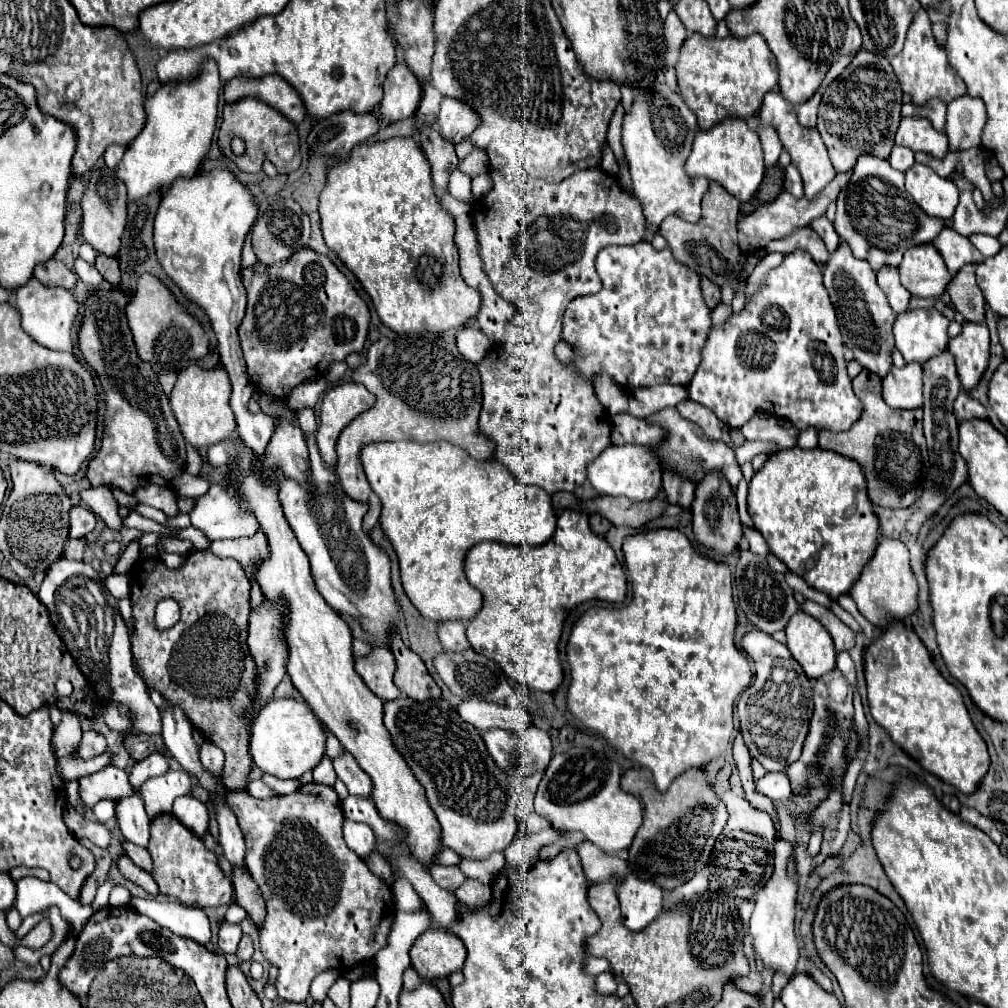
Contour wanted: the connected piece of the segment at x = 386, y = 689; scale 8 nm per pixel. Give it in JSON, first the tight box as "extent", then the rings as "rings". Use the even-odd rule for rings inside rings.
{"extent":[355,648,399,700],"rings":[[[375,648],[371,650],[369,656],[355,656],[355,670],[359,676],[363,676],[363,682],[383,700],[395,700],[399,698],[399,690],[393,684],[393,674],[395,674],[395,656],[391,650],[385,648]]]}

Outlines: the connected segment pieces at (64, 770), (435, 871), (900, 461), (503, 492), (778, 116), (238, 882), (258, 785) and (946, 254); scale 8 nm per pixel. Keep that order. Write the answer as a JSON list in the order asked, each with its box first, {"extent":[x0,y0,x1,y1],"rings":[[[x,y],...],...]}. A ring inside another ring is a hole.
[{"extent":[57,752,111,782],"rings":[[[107,752],[91,760],[81,760],[81,758],[75,760],[75,756],[63,756],[57,760],[57,770],[65,782],[71,782],[71,780],[79,780],[91,772],[101,770],[103,766],[109,764],[109,758],[111,756]]]},{"extent":[429,866,465,892],"rings":[[[433,866],[429,868],[429,874],[441,888],[449,892],[453,892],[455,886],[459,886],[465,880],[465,876],[455,866]]]},{"extent":[819,368,929,508],"rings":[[[863,368],[853,380],[853,392],[863,402],[861,418],[847,432],[819,432],[819,448],[855,460],[865,474],[871,504],[881,508],[909,508],[923,492],[929,472],[929,452],[923,436],[923,410],[889,408],[881,396],[881,378]]]},{"extent":[361,440,557,620],"rings":[[[403,440],[375,442],[361,450],[361,462],[371,490],[383,504],[381,528],[399,558],[403,588],[413,606],[427,620],[471,620],[481,610],[483,598],[475,588],[471,588],[463,572],[463,560],[469,548],[485,540],[541,546],[555,532],[557,516],[553,512],[551,498],[543,488],[519,484],[519,480],[515,480],[515,476],[511,476],[499,462],[473,460],[467,452],[453,444],[415,444]]]},{"extent":[755,92,835,198],"rings":[[[767,92],[765,100],[755,116],[757,122],[757,132],[763,128],[773,128],[783,144],[783,150],[791,156],[791,164],[799,170],[803,184],[805,184],[805,198],[813,198],[817,192],[821,192],[833,178],[835,178],[835,170],[831,166],[827,148],[819,136],[817,128],[805,128],[797,122],[797,112],[795,108],[779,94],[779,92]]]},{"extent":[233,872,265,928],"rings":[[[233,872],[233,886],[235,886],[235,902],[243,906],[249,920],[261,928],[265,920],[265,904],[249,872]]]},{"extent":[247,780,271,798],"rings":[[[253,780],[247,784],[247,792],[255,798],[269,798],[271,796],[271,790],[261,782],[261,780]]]},{"extent":[933,228,983,274],"rings":[[[943,228],[941,234],[933,240],[933,246],[943,256],[947,268],[951,274],[955,274],[963,264],[969,262],[983,262],[983,256],[979,250],[969,242],[969,238],[957,234],[953,228]]]}]

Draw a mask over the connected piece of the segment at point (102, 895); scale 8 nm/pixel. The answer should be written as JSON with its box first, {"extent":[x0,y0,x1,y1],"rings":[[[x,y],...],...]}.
{"extent":[92,879,114,911],"rings":[[[108,879],[105,883],[99,886],[92,902],[94,911],[108,906],[109,895],[113,886],[114,882],[111,879]]]}

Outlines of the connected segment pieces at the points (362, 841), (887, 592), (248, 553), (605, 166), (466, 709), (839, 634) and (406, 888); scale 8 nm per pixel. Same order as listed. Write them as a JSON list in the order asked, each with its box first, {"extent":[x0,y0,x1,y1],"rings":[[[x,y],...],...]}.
[{"extent":[343,818,375,858],"rings":[[[343,818],[343,838],[347,846],[357,852],[361,858],[369,856],[369,852],[375,848],[373,844],[373,832],[367,824],[353,822],[349,818]]]},{"extent":[849,538,917,628],"rings":[[[887,538],[887,542],[879,542],[875,554],[863,568],[859,580],[849,590],[849,596],[855,600],[859,612],[875,626],[883,628],[889,620],[907,618],[917,606],[917,582],[909,568],[909,550],[901,540]]]},{"extent":[209,532,267,568],"rings":[[[255,532],[251,537],[211,542],[209,550],[221,558],[233,558],[243,568],[249,568],[251,562],[255,562],[257,558],[263,558],[267,554],[267,540],[263,538],[261,532]]]},{"extent":[601,143,619,176],"rings":[[[606,143],[602,151],[601,169],[608,174],[615,176],[619,171],[617,160],[610,148]]]},{"extent":[457,700,531,732],"rings":[[[465,700],[461,706],[457,706],[457,712],[461,720],[475,726],[479,732],[489,728],[503,728],[503,730],[519,730],[531,724],[529,712],[521,708],[505,708],[491,702],[481,700]]]},{"extent":[801,600,855,652],"rings":[[[805,600],[805,602],[801,604],[801,610],[803,610],[805,614],[813,616],[815,620],[819,620],[819,622],[827,628],[827,632],[831,634],[831,638],[833,638],[833,642],[835,642],[835,650],[837,650],[837,652],[841,652],[841,650],[851,650],[851,648],[853,648],[853,644],[855,644],[855,634],[853,634],[853,630],[851,630],[849,626],[845,626],[829,608],[825,608],[825,606],[821,606],[821,604],[815,604],[815,602],[811,602],[811,600]]]},{"extent":[393,880,423,912],"rings":[[[405,880],[395,882],[393,896],[395,896],[397,910],[401,910],[401,912],[419,912],[419,910],[423,910],[421,896]]]}]

